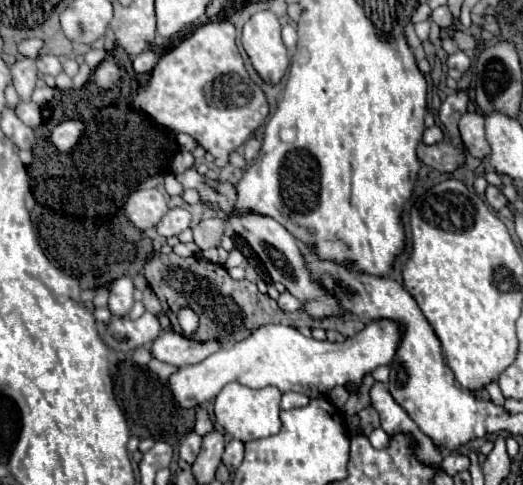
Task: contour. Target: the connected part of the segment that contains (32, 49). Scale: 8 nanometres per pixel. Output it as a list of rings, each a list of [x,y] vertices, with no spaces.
[[[23,40],[23,42],[19,44],[19,52],[21,52],[25,58],[37,58],[41,46],[43,46],[43,42],[39,42],[39,40]]]

